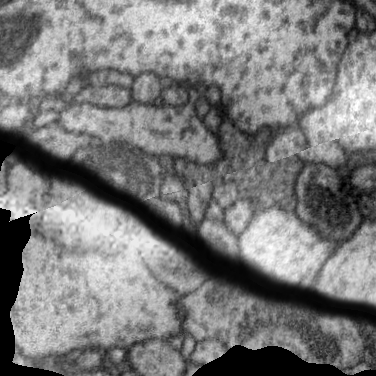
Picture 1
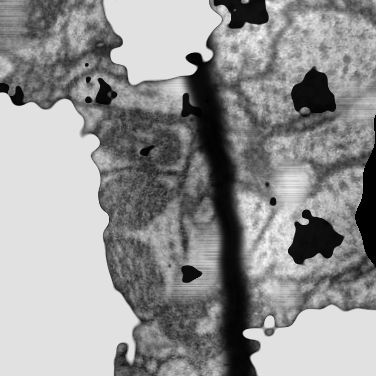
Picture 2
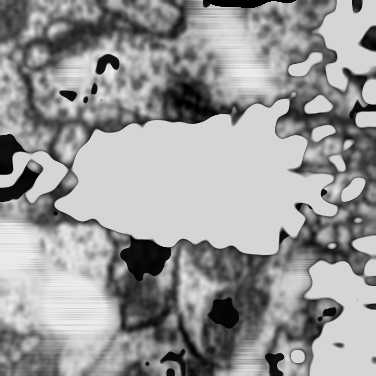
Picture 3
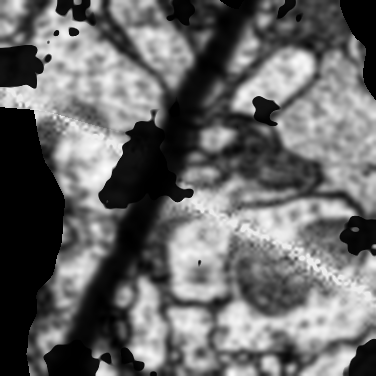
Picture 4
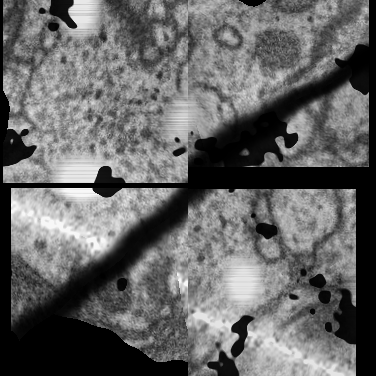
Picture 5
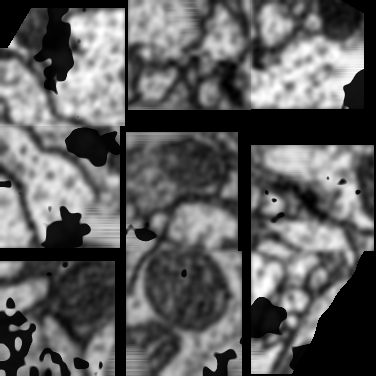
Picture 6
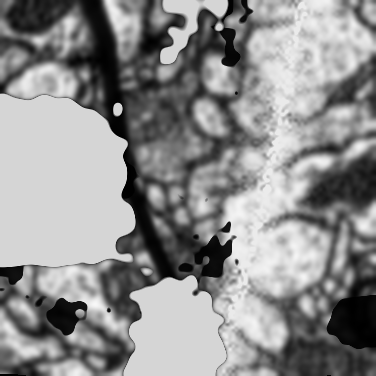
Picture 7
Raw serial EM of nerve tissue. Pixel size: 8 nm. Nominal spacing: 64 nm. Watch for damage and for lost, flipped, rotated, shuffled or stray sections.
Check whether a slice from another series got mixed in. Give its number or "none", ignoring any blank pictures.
5

